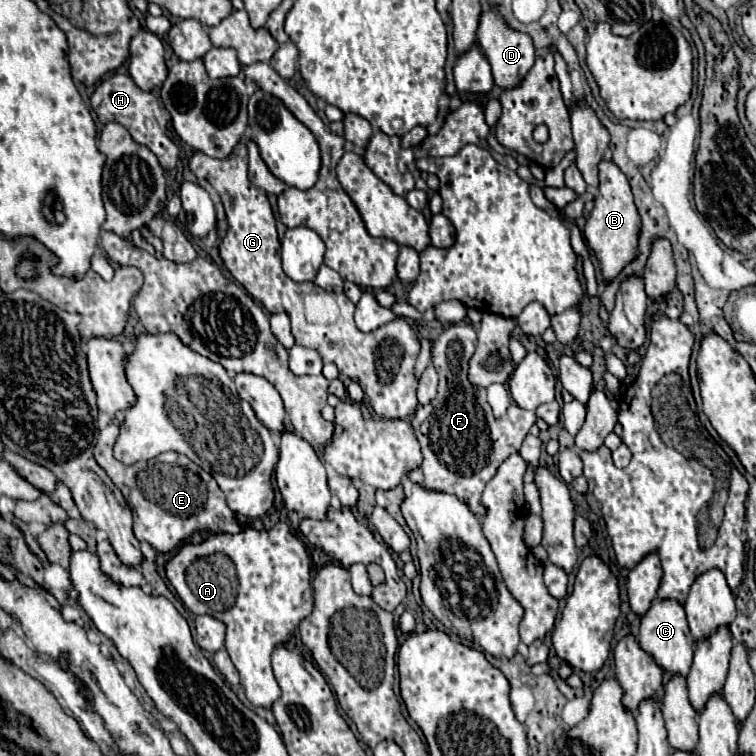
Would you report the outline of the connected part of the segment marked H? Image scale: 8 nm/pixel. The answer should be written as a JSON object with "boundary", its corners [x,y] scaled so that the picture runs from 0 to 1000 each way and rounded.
{"boundary":[[[148,98],[148,101],[138,103],[138,106],[127,114],[127,119],[124,119],[122,130],[119,130],[119,138],[124,140],[124,148],[130,151],[130,159],[132,159],[135,164],[156,161],[156,164],[161,164],[161,167],[172,175],[172,180],[175,180],[183,190],[198,196],[198,198],[206,204],[206,209],[209,209],[209,214],[212,214],[212,220],[214,220],[217,228],[222,228],[222,225],[228,225],[228,222],[233,220],[233,214],[235,214],[235,196],[233,196],[233,190],[220,180],[220,172],[222,172],[220,167],[222,167],[222,161],[225,161],[222,146],[212,138],[212,132],[209,132],[201,122],[185,119],[185,116],[175,108],[172,101]]]}

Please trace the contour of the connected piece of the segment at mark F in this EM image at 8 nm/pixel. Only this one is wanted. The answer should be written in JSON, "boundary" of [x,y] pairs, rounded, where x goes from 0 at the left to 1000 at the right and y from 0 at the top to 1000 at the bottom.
{"boundary":[[[616,426],[593,429],[571,452],[571,484],[582,497],[579,524],[561,540],[550,542],[545,566],[558,590],[561,643],[603,653],[627,680],[638,683],[640,672],[635,669],[635,653],[646,632],[656,627],[656,616],[661,616],[661,611],[688,595],[701,563],[709,558],[709,548],[677,534],[667,553],[656,556],[651,550],[643,532],[643,516],[632,516],[616,500],[619,476],[627,468],[627,460],[630,437]]]}

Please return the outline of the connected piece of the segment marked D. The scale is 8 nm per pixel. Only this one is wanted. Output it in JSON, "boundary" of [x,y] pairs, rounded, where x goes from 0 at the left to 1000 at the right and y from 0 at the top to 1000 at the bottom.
{"boundary":[[[648,5],[648,11],[640,13],[638,21],[635,21],[632,58],[640,66],[640,74],[646,77],[648,87],[651,87],[653,108],[661,116],[683,114],[683,108],[688,108],[688,103],[693,103],[693,98],[704,90],[704,82],[706,82],[704,50],[698,45],[693,45],[693,42],[685,42],[685,40],[675,37],[672,29],[667,26],[667,21],[659,16],[656,5]]]}

